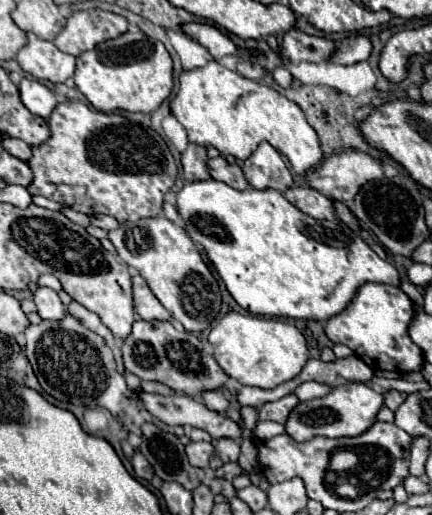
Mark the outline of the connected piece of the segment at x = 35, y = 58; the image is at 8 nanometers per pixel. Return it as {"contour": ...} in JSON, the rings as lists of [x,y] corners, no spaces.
{"contour":[[[27,34],[29,42],[17,52],[17,62],[33,78],[49,80],[53,84],[65,82],[75,72],[77,58],[61,52],[53,42],[41,40],[35,34]]]}

